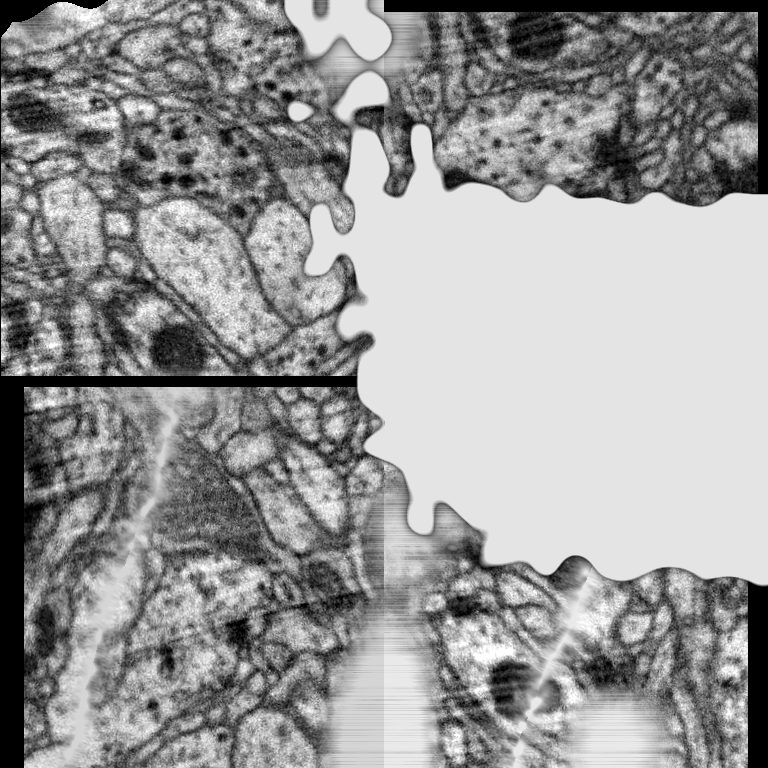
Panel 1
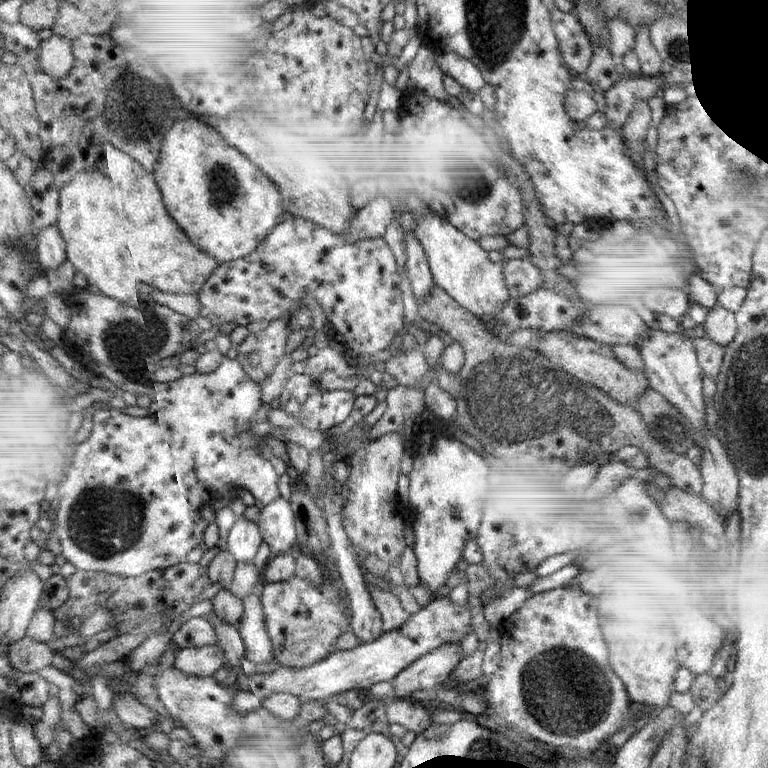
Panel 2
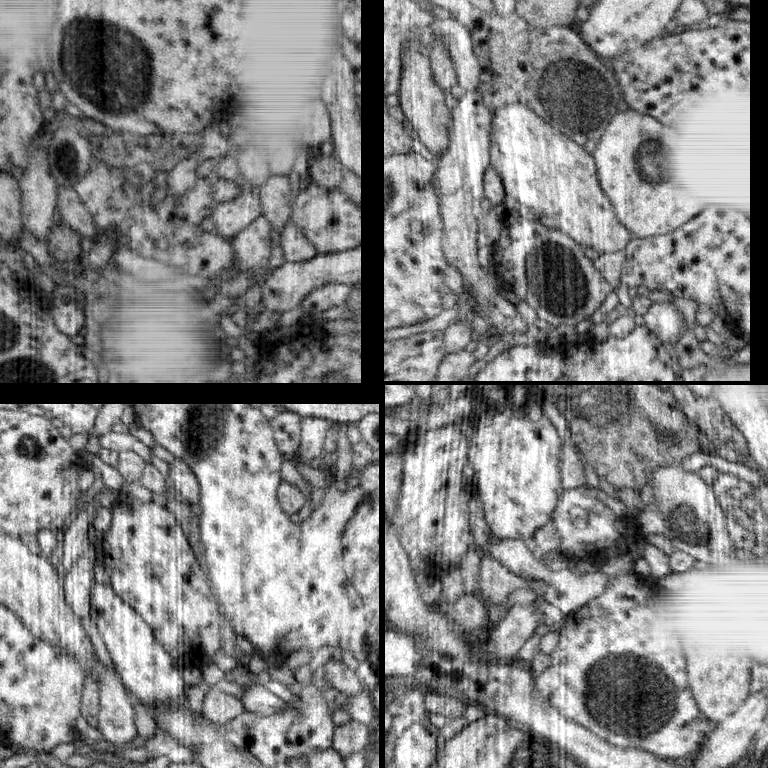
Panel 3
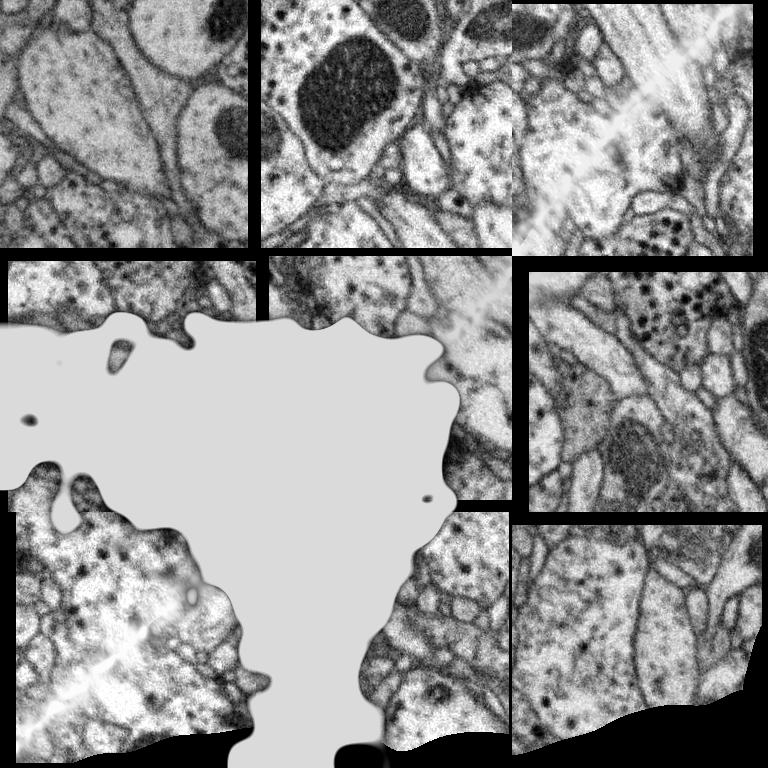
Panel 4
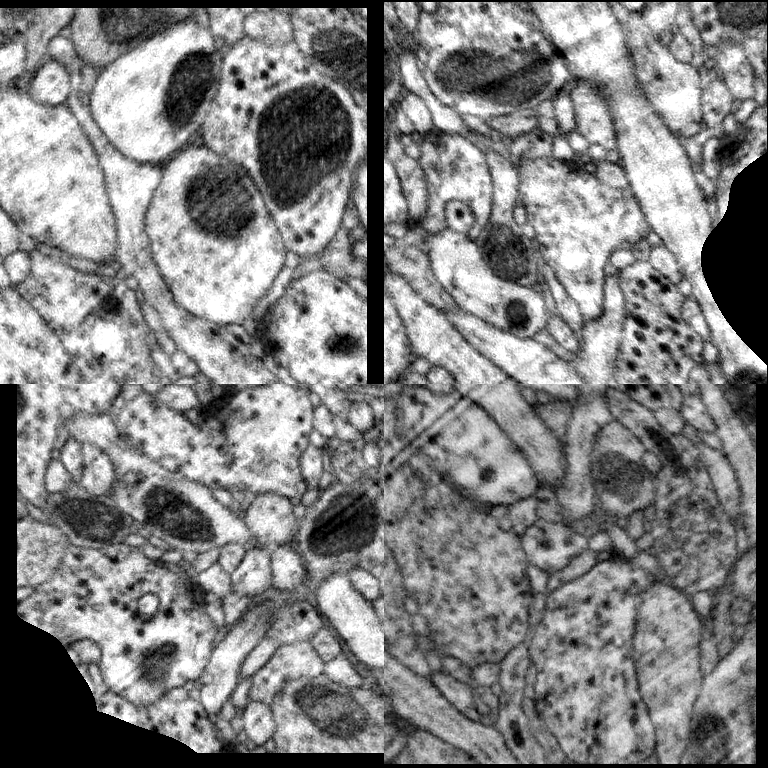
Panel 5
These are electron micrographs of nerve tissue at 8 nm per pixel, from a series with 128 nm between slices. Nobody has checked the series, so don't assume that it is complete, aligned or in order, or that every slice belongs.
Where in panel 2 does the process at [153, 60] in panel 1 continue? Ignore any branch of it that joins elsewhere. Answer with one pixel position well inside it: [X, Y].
[40, 13]

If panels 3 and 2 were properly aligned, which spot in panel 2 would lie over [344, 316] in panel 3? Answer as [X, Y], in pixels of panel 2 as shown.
[309, 727]

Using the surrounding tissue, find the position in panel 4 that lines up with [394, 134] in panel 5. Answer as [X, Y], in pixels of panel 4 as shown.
[428, 91]

